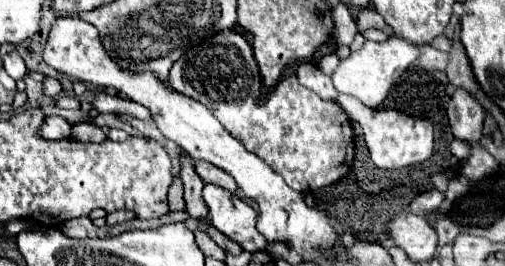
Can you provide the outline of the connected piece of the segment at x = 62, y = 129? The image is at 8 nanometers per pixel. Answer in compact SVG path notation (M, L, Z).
M47 116L39 128L39 136L45 140L59 140L71 136L71 124L61 116Z

